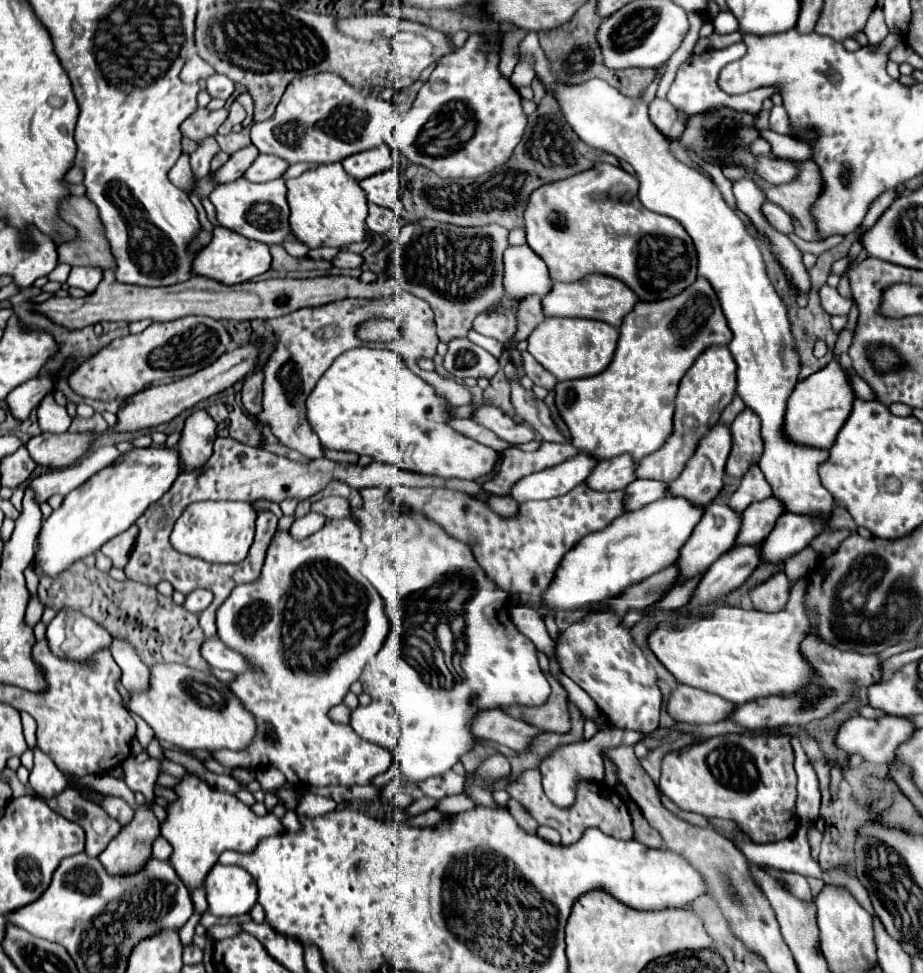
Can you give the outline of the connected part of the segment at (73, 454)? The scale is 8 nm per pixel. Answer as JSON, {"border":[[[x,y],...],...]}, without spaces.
{"border":[[[39,433],[27,441],[27,451],[31,459],[37,465],[51,467],[51,469],[61,469],[71,465],[73,461],[81,459],[87,454],[91,444],[98,438],[96,435],[89,433],[88,439],[79,435],[79,442],[65,443],[65,433]]]}

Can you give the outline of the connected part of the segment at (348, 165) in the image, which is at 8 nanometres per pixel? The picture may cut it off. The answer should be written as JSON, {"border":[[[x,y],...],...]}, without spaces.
{"border":[[[379,145],[375,149],[367,149],[363,153],[357,153],[357,155],[343,159],[341,165],[349,175],[353,175],[357,181],[361,181],[363,177],[373,175],[375,171],[379,173],[379,171],[393,167],[395,161],[393,161],[391,149],[387,145]]]}

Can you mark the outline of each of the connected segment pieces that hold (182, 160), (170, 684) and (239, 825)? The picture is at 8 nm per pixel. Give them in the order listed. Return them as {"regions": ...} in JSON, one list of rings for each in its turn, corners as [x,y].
{"regions":[[[[181,155],[177,159],[177,163],[169,169],[169,181],[177,187],[181,187],[183,191],[191,191],[193,189],[193,181],[191,181],[191,167],[189,167],[189,155]]],[[[153,665],[151,687],[145,693],[131,695],[127,709],[139,713],[155,731],[155,737],[183,751],[199,747],[207,751],[231,749],[243,751],[255,737],[255,717],[243,709],[243,703],[215,675],[185,665]]],[[[185,773],[173,791],[177,799],[165,809],[167,819],[161,823],[161,835],[173,847],[171,865],[189,889],[203,885],[207,873],[225,849],[247,853],[255,849],[259,839],[285,831],[281,821],[273,813],[257,817],[245,803],[237,801],[235,795],[211,789],[203,779],[193,773]]]]}

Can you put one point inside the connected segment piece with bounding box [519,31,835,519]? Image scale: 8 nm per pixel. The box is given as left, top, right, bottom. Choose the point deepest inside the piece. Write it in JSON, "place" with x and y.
{"place":[767,366]}

